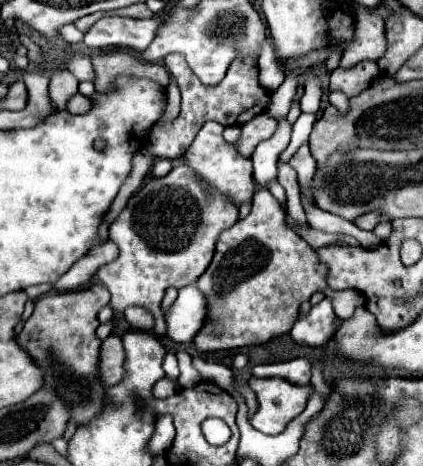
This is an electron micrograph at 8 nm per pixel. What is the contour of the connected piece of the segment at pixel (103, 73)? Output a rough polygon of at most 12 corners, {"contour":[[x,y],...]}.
{"contour":[[129,51],[95,53],[95,89],[109,91],[117,75],[147,77],[163,89],[163,63],[147,63]]}

